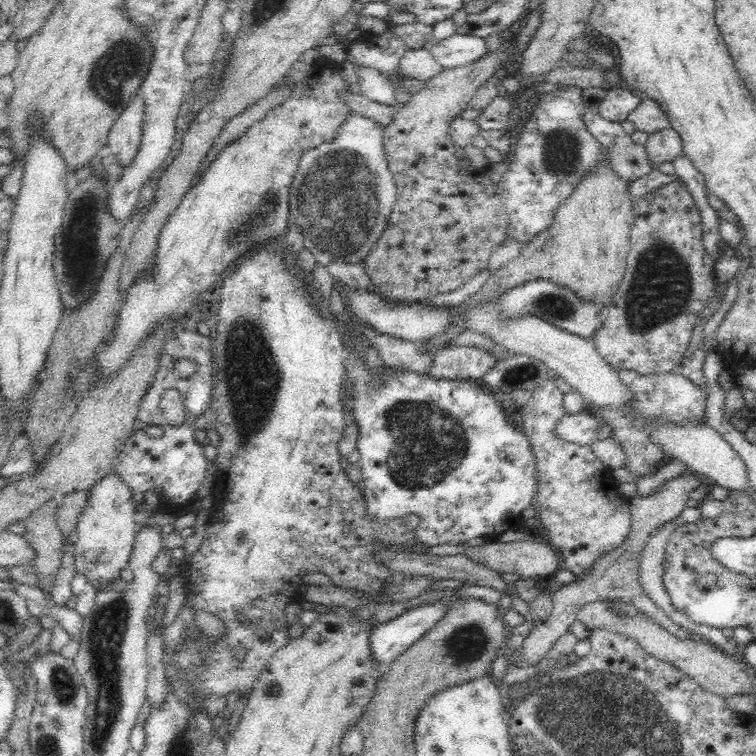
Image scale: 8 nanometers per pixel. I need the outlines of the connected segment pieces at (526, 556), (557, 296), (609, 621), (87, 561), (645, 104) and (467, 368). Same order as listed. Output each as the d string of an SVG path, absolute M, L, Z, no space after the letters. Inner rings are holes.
M496 539L487 542L487 545L480 545L466 549L464 552L468 558L481 562L486 568L505 573L516 573L520 577L545 578L554 577L560 570L560 554L550 543L536 541L518 541L504 543Z
M544 278L523 282L508 289L498 299L502 303L500 309L506 317L517 317L522 313L532 313L532 315L538 315L546 321L584 338L592 338L597 329L596 326L600 323L601 310L594 299L586 299L566 285L558 285L558 283Z
M596 600L580 608L576 618L580 622L583 622L588 629L606 627L606 629L610 629L614 633L622 633L626 637L636 639L640 643L640 646L646 649L648 653L667 660L669 664L680 670L682 674L688 675L710 692L722 695L723 697L750 696L750 694L754 694L752 678L746 676L746 672L740 668L740 664L734 662L734 660L730 660L724 651L720 651L720 648L719 650L714 650L712 644L702 639L699 639L697 642L680 640L672 636L669 632L666 632L659 624L652 622L652 619L648 618L645 614L639 613L636 616L621 616L617 612L608 610L605 601Z
M113 469L86 491L86 504L74 534L74 560L78 573L85 574L94 588L107 589L107 582L119 578L120 570L127 568L138 530L137 503L130 486ZM100 582L103 582L101 586Z
M648 96L642 98L627 119L634 122L637 130L649 134L671 127L670 119L668 119L668 115L664 113L662 107L660 107L660 103Z
M448 346L438 349L432 358L432 368L426 375L436 378L478 381L497 362L498 355L476 346Z

